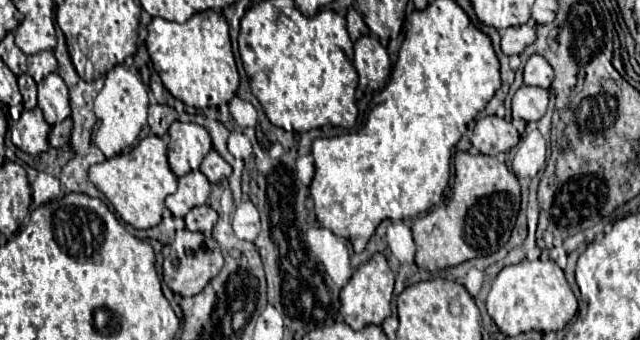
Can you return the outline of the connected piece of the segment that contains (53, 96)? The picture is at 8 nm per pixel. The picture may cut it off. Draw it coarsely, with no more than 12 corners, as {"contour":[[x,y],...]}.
{"contour":[[57,73],[39,83],[39,109],[49,125],[71,115],[69,91]]}

